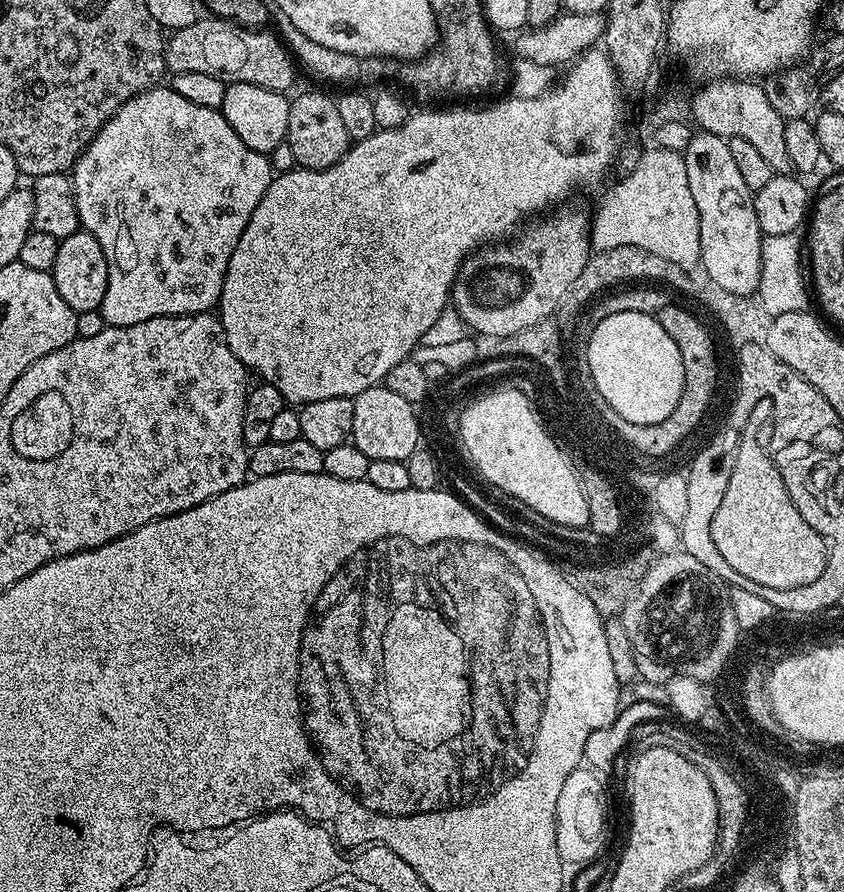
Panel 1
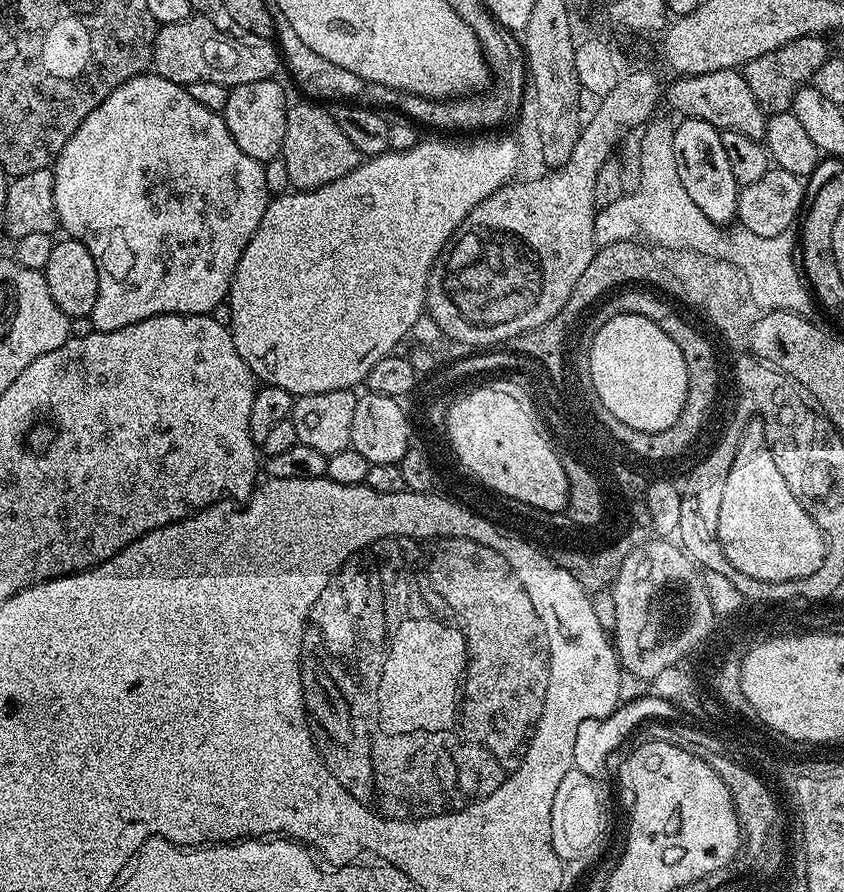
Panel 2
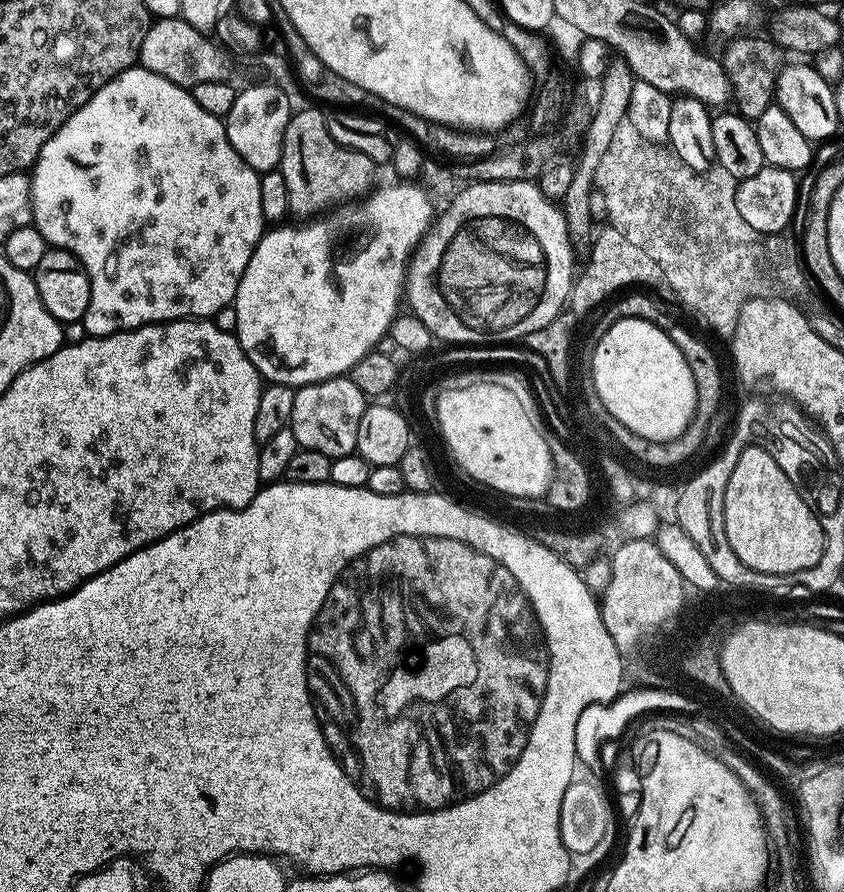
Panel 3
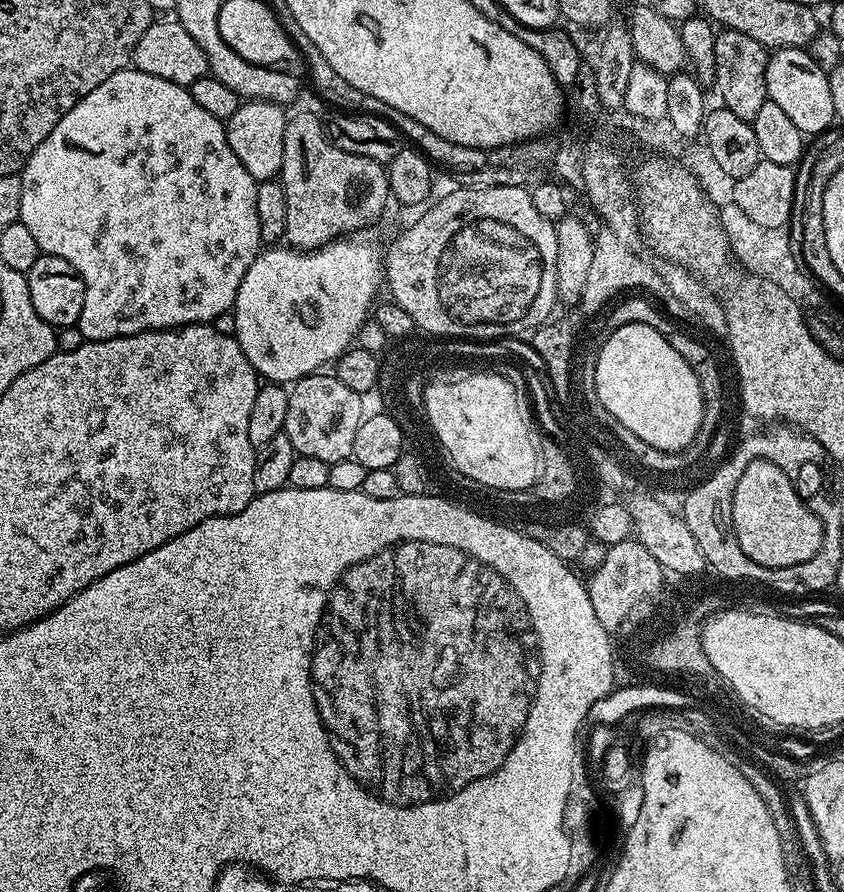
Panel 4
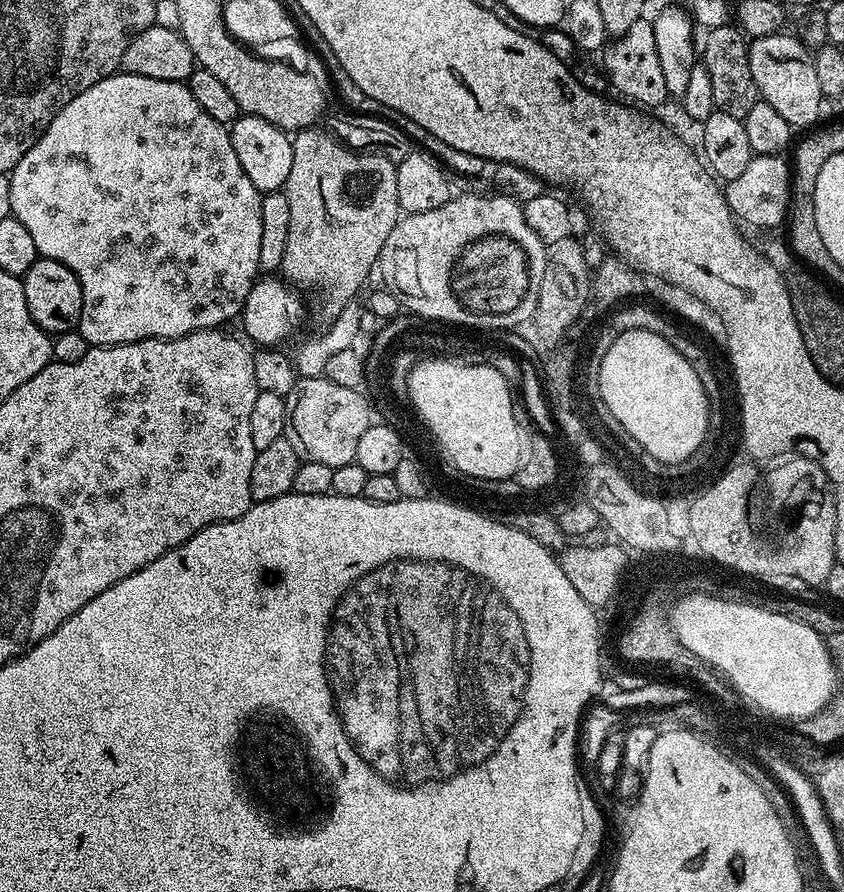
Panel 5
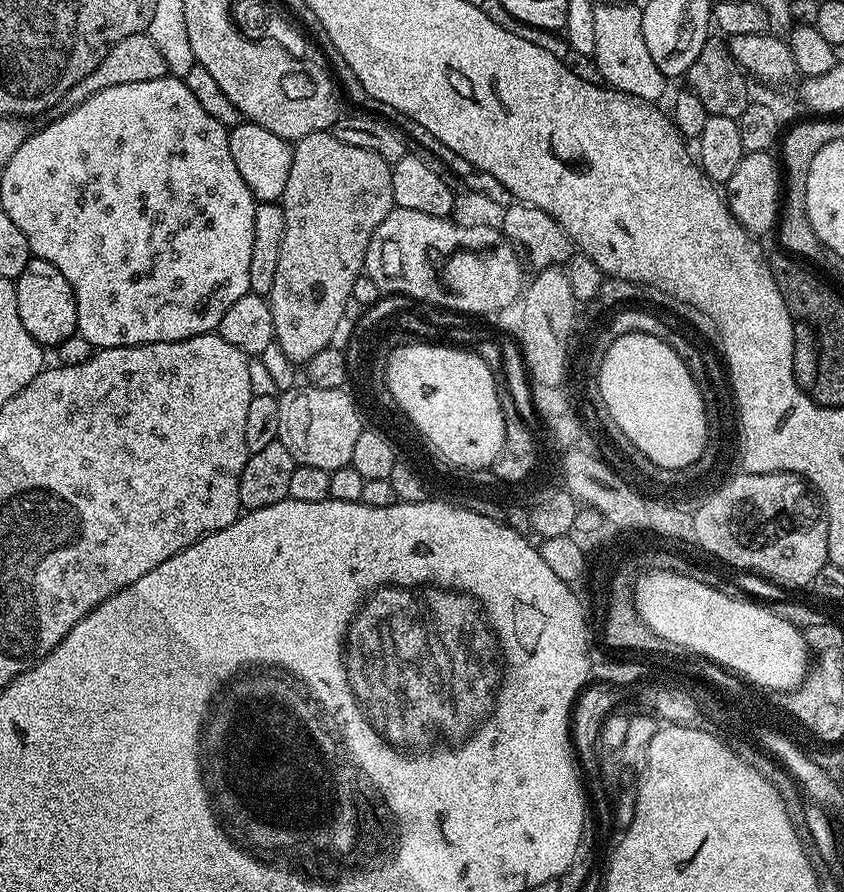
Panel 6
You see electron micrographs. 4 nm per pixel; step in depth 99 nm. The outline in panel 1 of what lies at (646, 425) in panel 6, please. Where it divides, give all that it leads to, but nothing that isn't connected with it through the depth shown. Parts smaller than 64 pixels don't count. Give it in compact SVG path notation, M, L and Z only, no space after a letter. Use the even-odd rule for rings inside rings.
M616 313L603 318L589 336L588 365L594 386L626 422L660 424L682 398L682 354L655 316Z

